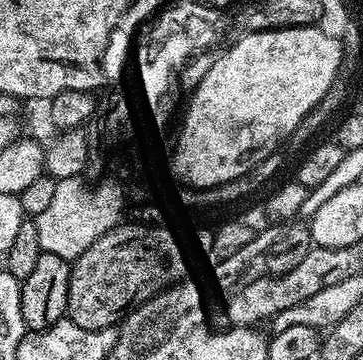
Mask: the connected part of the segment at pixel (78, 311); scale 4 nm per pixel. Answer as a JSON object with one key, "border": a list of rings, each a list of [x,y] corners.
{"border":[[[120,223],[108,233],[101,235],[71,265],[69,293],[67,295],[66,320],[77,323],[86,329],[110,329],[120,324],[121,318],[136,304],[139,292],[154,281],[159,283],[178,283],[184,280],[187,265],[183,262],[183,249],[175,242],[171,233],[148,224]]]}

